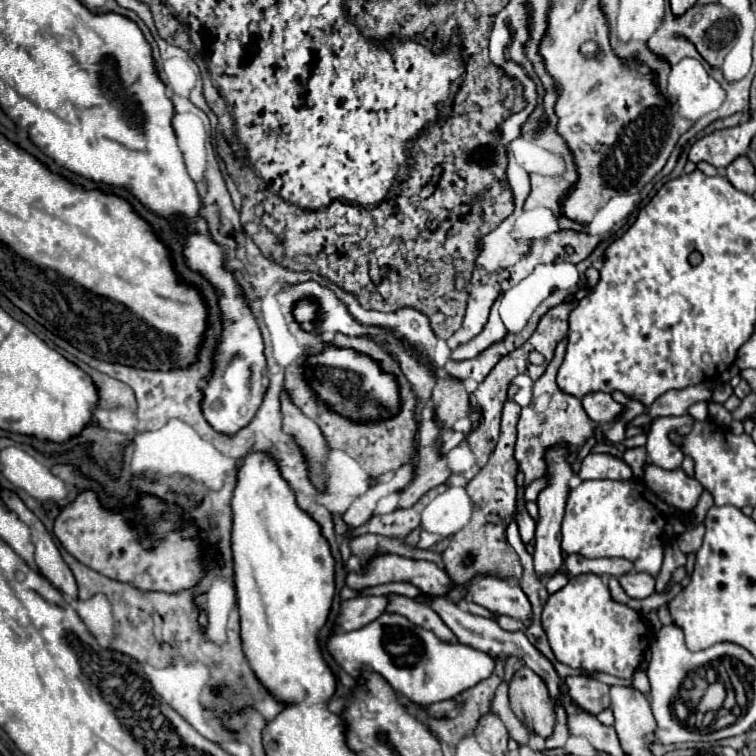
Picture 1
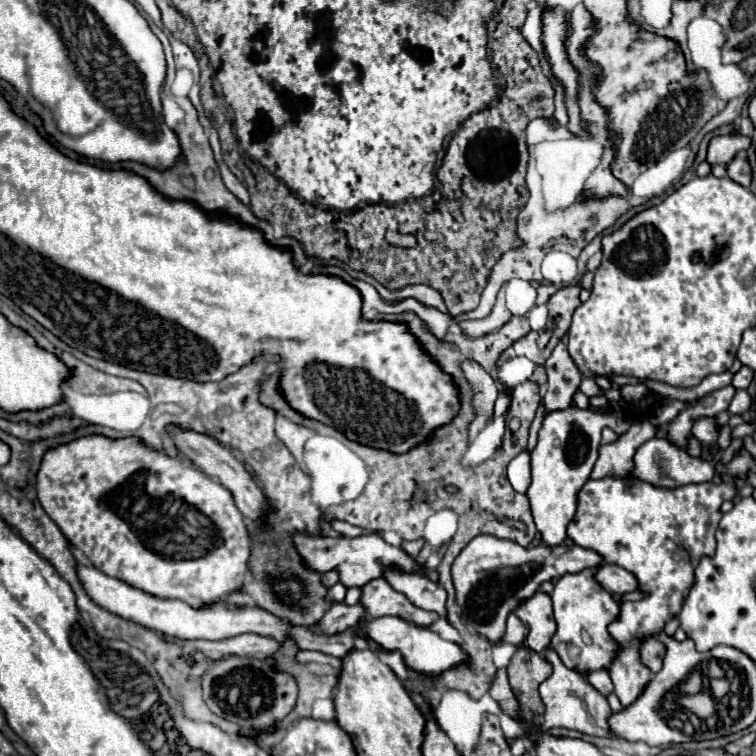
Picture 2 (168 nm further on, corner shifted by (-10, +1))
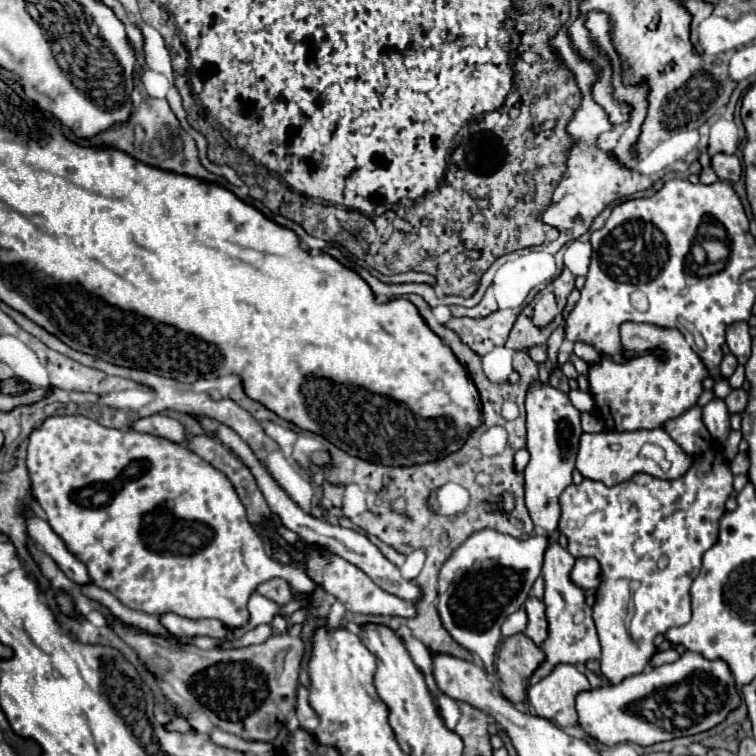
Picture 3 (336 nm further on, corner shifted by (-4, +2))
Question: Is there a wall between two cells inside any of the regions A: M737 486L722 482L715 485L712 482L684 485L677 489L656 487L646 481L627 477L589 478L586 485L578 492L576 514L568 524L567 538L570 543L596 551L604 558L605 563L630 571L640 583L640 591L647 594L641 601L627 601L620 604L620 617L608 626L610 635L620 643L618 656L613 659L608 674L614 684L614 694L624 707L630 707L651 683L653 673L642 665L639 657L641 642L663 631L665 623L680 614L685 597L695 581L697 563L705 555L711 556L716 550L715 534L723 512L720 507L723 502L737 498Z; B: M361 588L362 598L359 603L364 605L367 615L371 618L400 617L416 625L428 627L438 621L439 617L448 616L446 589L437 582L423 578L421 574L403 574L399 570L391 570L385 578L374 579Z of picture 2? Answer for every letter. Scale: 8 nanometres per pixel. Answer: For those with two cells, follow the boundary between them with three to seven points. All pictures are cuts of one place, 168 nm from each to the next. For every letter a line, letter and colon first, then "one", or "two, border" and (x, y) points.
A: one
B: two, border (386, 577), (396, 590), (403, 592), (417, 606), (432, 610), (439, 616)

